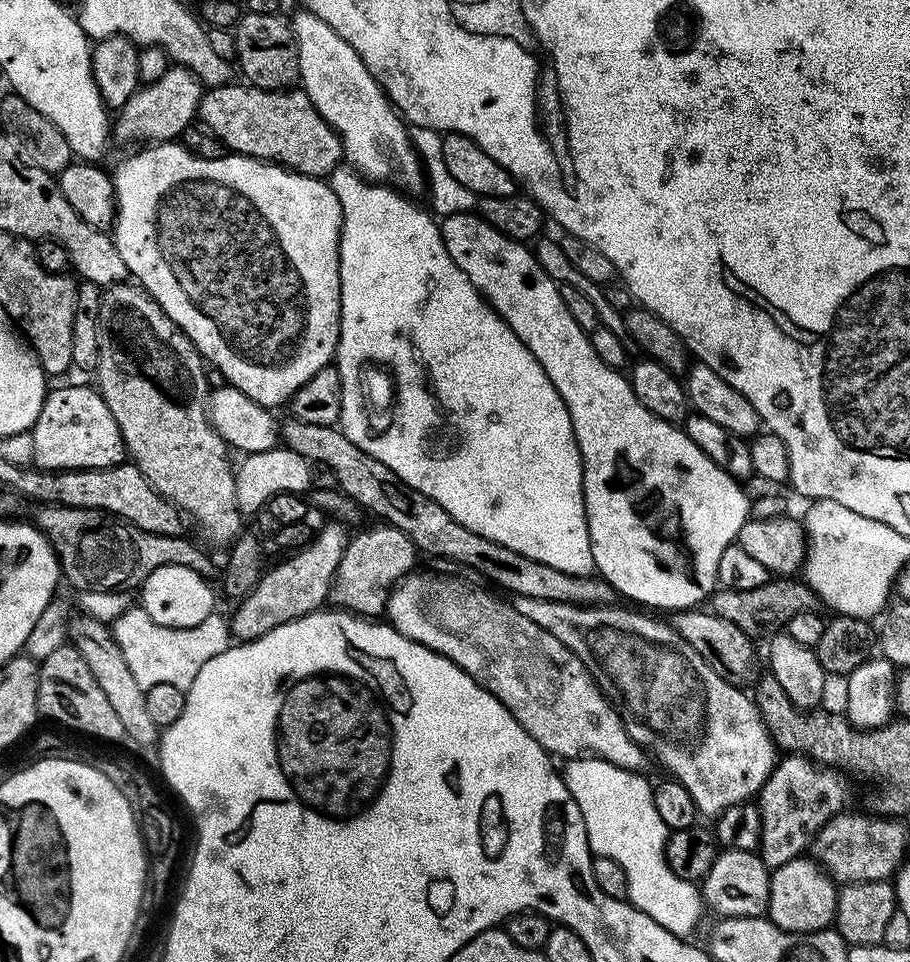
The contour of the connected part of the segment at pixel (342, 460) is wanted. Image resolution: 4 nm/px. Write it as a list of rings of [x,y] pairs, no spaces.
[[[288,418],[282,424],[283,447],[294,450],[294,454],[302,454],[302,458],[316,466],[334,470],[336,483],[344,495],[350,497],[365,513],[373,512],[377,521],[392,524],[402,530],[414,542],[417,553],[437,556],[440,560],[453,560],[472,572],[477,572],[489,585],[495,586],[501,593],[515,598],[542,598],[544,602],[566,602],[581,604],[584,608],[608,606],[617,599],[618,593],[599,575],[589,574],[575,576],[552,566],[534,562],[518,550],[510,550],[498,542],[490,542],[490,538],[482,538],[482,534],[474,534],[474,530],[466,530],[462,522],[450,518],[434,498],[426,498],[418,490],[406,486],[386,462],[378,462],[366,450],[354,446],[350,438],[336,426],[314,426],[314,422],[302,422]]]

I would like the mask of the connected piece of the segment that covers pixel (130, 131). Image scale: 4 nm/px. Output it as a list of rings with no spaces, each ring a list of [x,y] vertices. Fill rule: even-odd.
[[[170,66],[162,78],[144,84],[115,113],[114,136],[124,144],[148,146],[161,142],[172,142],[183,137],[184,132],[197,119],[200,100],[206,91],[205,85],[188,68]]]

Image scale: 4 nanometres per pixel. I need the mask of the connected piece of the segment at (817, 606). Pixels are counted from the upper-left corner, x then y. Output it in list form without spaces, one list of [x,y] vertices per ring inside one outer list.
[[[769,578],[758,590],[730,590],[720,588],[710,597],[710,611],[718,618],[726,618],[733,626],[738,626],[742,634],[753,638],[771,637],[787,629],[790,618],[807,612],[820,612],[822,601],[810,585],[800,578]]]

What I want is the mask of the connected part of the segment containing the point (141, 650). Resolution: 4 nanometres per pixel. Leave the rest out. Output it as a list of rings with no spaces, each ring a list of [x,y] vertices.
[[[128,606],[121,616],[111,621],[112,636],[122,650],[122,658],[126,658],[126,666],[130,666],[130,674],[134,674],[134,682],[144,689],[159,686],[162,682],[169,686],[187,689],[198,678],[198,670],[210,662],[210,658],[218,658],[228,648],[233,647],[234,637],[227,615],[219,616],[219,611],[212,611],[198,626],[189,628],[171,628],[158,626],[139,606]]]

